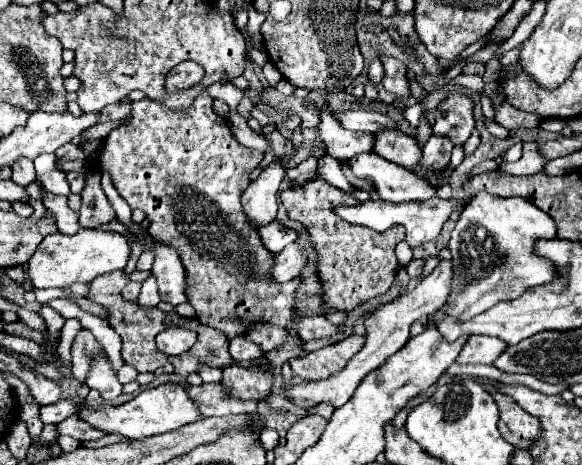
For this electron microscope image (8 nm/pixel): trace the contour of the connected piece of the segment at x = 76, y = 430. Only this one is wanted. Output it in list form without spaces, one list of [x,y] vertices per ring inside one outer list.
[[[71,416],[71,418],[63,420],[63,422],[59,422],[55,428],[57,428],[59,434],[71,436],[71,438],[75,438],[75,440],[79,440],[79,442],[81,442],[81,440],[97,440],[97,438],[103,438],[103,436],[105,436],[103,432],[97,432],[95,428],[91,428],[89,424],[77,420],[75,416]]]

